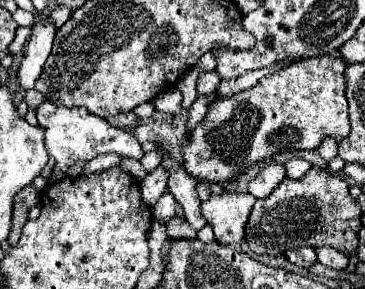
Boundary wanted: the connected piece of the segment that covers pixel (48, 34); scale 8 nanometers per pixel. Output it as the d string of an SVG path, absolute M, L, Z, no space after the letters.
M43 16L37 26L31 32L31 38L25 46L23 60L17 68L17 86L23 90L31 90L43 70L43 64L47 56L51 54L51 44L55 38L57 28L53 24L47 24L47 18Z

